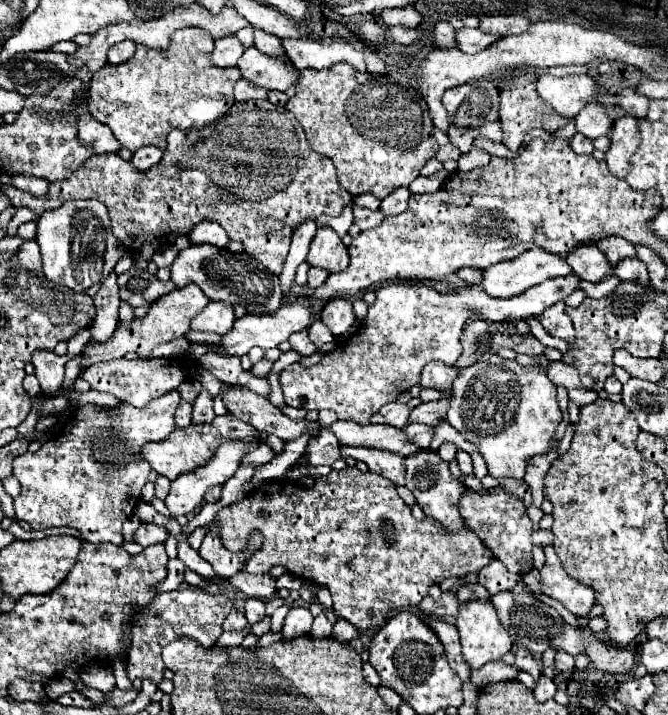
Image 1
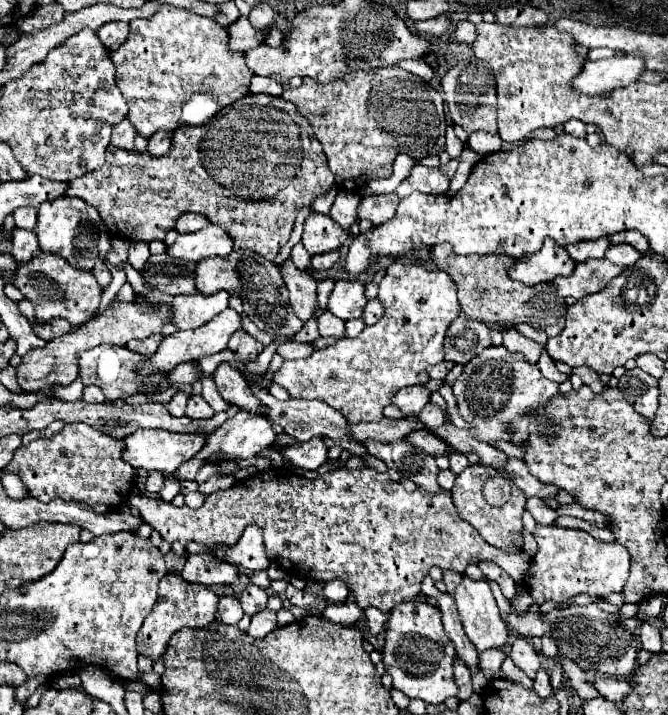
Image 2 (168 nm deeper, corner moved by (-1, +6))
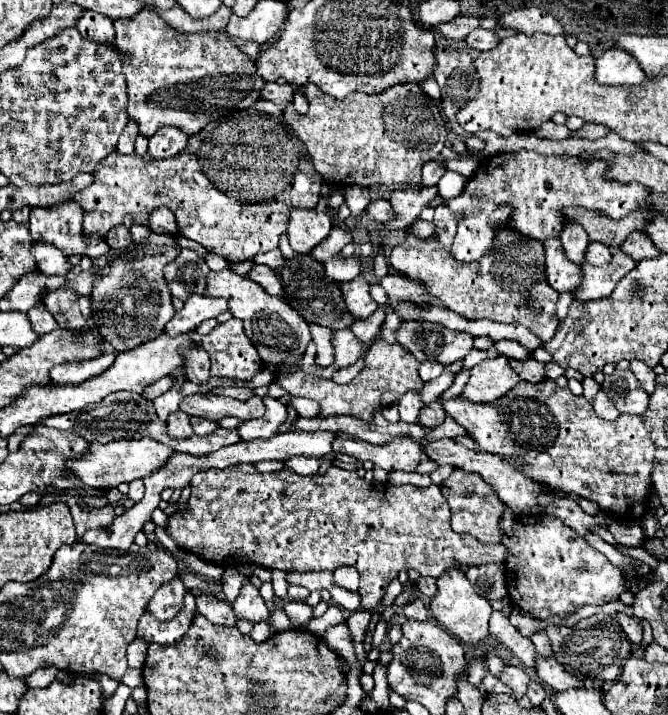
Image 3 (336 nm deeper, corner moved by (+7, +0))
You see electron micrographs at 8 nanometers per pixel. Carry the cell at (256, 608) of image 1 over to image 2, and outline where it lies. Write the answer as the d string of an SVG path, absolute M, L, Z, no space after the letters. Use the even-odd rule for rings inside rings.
M249 585L243 591L243 595L239 597L239 601L243 605L243 611L251 617L251 615L255 615L255 613L259 613L259 611L263 611L267 607L267 597L269 595L267 595L265 589L261 589L257 585Z

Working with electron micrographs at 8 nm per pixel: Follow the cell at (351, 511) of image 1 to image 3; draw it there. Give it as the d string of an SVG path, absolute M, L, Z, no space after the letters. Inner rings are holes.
M253 463L249 465L235 465L235 467L227 467L227 469L207 469L207 471L199 471L197 475L193 475L191 479L191 499L188 501L188 510L184 515L171 515L168 520L166 532L185 551L195 553L197 557L201 557L203 561L221 565L225 569L229 567L237 567L237 565L259 565L259 567L267 567L267 569L279 569L279 571L335 571L337 567L343 565L351 565L359 571L359 595L361 595L361 607L371 611L375 607L379 607L379 603L383 601L385 589L387 585L397 579L397 573L401 569L417 569L421 575L429 575L429 577L439 577L443 575L447 569L453 567L461 567L461 565L481 565L481 563L505 563L507 559L507 549L503 545L485 545L479 543L475 537L471 535L459 535L451 529L449 523L449 507L445 497L441 495L437 485L429 485L429 487L415 487L415 485L389 485L389 483L367 483L365 479L361 479L355 471L345 471L339 469L335 465L331 465L323 475L309 475L309 477L301 477L297 473L293 473L291 469L283 467L281 471L273 471L273 473L259 473L255 469Z

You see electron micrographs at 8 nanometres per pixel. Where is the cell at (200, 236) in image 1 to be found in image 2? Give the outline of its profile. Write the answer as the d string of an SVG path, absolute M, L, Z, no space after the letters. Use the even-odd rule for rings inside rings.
M183 213L175 223L175 231L179 231L179 233L195 233L195 231L205 229L209 225L211 223L207 221L207 217L199 215L199 213Z

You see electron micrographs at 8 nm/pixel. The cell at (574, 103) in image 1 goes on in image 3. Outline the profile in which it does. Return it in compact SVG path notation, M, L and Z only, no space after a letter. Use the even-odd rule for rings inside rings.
M611 47L599 55L595 73L601 85L637 85L645 79L639 61L621 47Z

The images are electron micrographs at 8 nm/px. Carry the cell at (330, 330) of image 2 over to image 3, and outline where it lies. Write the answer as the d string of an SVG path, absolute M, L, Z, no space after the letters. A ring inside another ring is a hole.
M341 329L341 331L333 331L333 347L335 347L335 369L343 369L353 365L357 359L365 357L365 353L369 351L373 341L363 343L359 341L349 329Z

